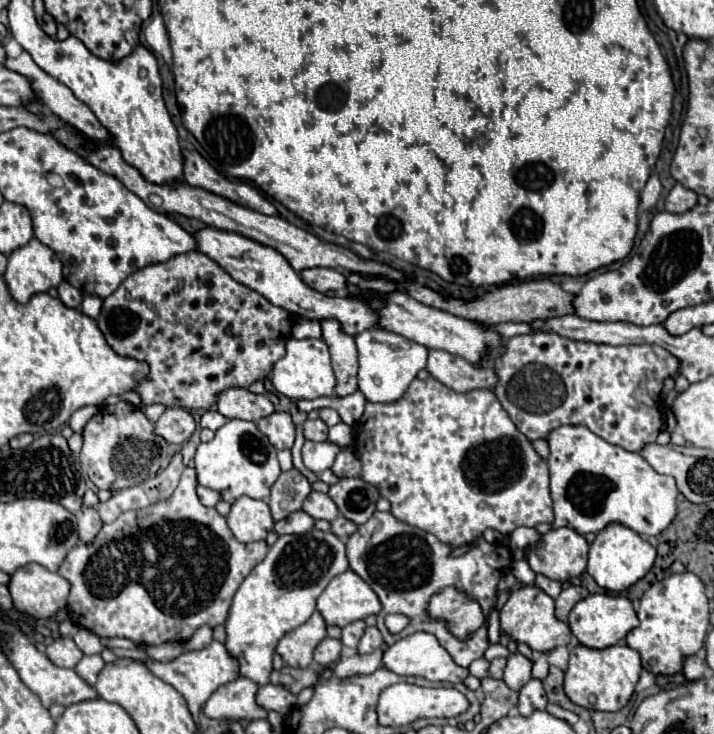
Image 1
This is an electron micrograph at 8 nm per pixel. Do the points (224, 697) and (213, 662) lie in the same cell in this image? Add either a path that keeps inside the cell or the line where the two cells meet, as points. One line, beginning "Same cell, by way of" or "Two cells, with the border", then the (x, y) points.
Two cells, with the border (202, 712), (202, 707), (207, 703), (207, 700), (210, 700), (210, 697), (220, 687), (238, 679), (240, 675)

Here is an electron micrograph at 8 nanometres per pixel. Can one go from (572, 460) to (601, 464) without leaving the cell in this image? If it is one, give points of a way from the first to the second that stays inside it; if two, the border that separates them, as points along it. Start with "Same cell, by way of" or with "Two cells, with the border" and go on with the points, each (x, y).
Same cell, by way of (586, 464)

